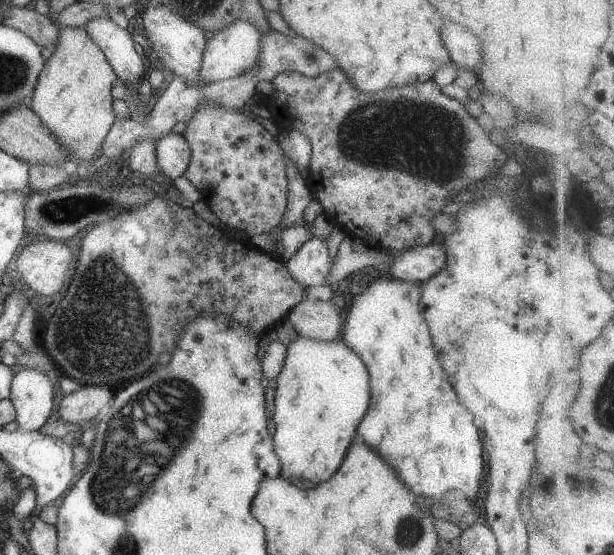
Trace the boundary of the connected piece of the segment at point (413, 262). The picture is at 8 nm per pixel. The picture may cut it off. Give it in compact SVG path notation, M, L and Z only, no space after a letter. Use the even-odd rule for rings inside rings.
M442 244L416 246L400 252L394 258L389 275L409 282L423 284L445 266L445 249Z

